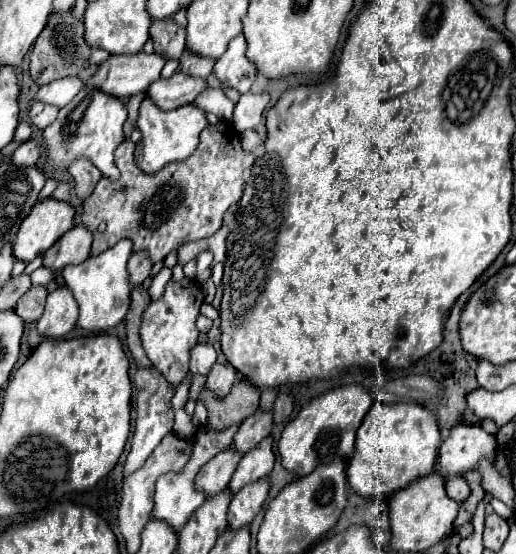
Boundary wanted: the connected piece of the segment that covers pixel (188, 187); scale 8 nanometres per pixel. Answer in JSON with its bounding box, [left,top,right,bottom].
[83,120,255,264]

